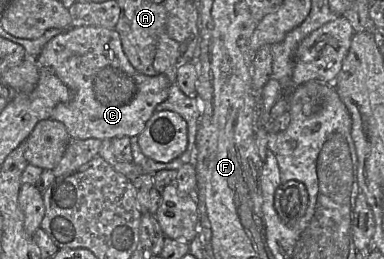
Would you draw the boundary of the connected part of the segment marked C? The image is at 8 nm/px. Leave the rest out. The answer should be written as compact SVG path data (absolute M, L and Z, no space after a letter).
M78 27L70 28L68 31L61 33L52 38L41 50L37 56L39 68L48 68L52 70L56 76L69 88L72 94L70 101L58 104L51 113L49 119L53 119L63 123L67 129L68 134L72 139L89 139L96 138L99 140L115 139L123 136L136 137L144 130L147 121L155 112L156 107L168 97L169 87L172 84L165 75L147 76L139 73L129 62L126 54L123 51L122 42L119 34L114 29L96 28L96 27Z

